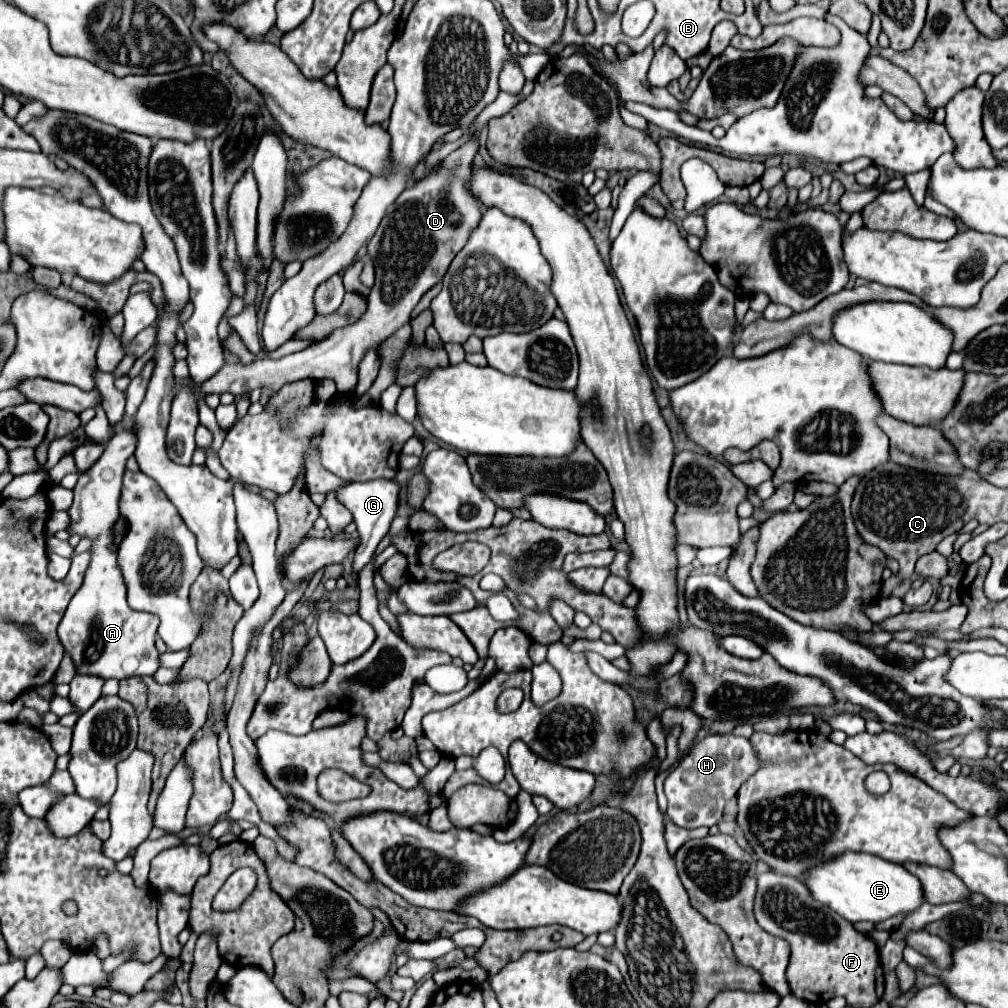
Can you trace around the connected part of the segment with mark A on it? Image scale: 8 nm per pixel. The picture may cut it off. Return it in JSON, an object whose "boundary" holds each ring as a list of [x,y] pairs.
{"boundary":[[[134,420],[132,430],[120,430],[106,446],[104,454],[100,456],[100,460],[96,462],[96,466],[92,466],[92,470],[88,470],[88,474],[82,474],[78,478],[78,484],[74,488],[74,502],[68,508],[68,516],[70,516],[70,536],[78,534],[80,538],[90,538],[92,546],[90,546],[90,566],[84,574],[84,582],[80,586],[80,590],[74,594],[60,626],[58,626],[58,638],[62,642],[62,646],[72,654],[72,660],[78,668],[78,674],[94,674],[100,678],[130,678],[130,676],[146,676],[146,674],[154,674],[160,668],[160,654],[154,646],[154,636],[158,630],[158,616],[154,614],[146,614],[146,612],[136,612],[128,606],[126,602],[126,584],[122,578],[122,570],[116,562],[116,550],[114,546],[114,524],[120,516],[118,512],[118,500],[120,500],[120,486],[122,486],[122,474],[126,470],[126,460],[134,454],[138,444],[138,424]]]}

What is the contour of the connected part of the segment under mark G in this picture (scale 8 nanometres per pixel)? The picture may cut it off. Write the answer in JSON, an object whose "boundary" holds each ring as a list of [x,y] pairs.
{"boundary":[[[372,480],[372,482],[352,482],[346,486],[340,486],[336,490],[336,498],[340,504],[344,504],[352,516],[354,516],[354,524],[358,526],[358,534],[360,534],[360,546],[356,548],[354,554],[354,564],[352,564],[352,574],[360,574],[360,570],[370,562],[372,554],[376,552],[378,542],[388,534],[388,528],[396,516],[396,508],[398,508],[398,484],[394,480]]]}

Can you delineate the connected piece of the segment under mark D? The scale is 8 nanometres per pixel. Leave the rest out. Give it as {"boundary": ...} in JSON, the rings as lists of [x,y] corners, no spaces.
{"boundary":[[[476,134],[466,144],[462,144],[458,150],[454,150],[450,156],[446,156],[432,174],[422,178],[422,182],[416,182],[416,184],[408,186],[408,190],[404,190],[398,196],[398,200],[388,208],[388,212],[382,218],[376,234],[368,242],[368,254],[370,254],[372,262],[374,262],[374,268],[376,268],[376,284],[374,284],[374,288],[368,296],[368,308],[360,316],[358,322],[334,330],[330,336],[326,336],[320,342],[310,344],[302,352],[294,352],[294,354],[288,354],[288,356],[282,356],[282,358],[268,358],[268,356],[264,358],[260,354],[252,364],[224,364],[210,380],[206,380],[200,386],[200,394],[208,396],[208,394],[230,392],[234,396],[248,396],[248,392],[254,390],[254,388],[270,388],[270,390],[276,392],[284,384],[304,380],[304,378],[314,378],[314,380],[332,378],[336,382],[340,394],[352,392],[356,388],[356,382],[358,382],[358,364],[360,364],[362,356],[366,354],[366,350],[376,348],[380,342],[384,342],[388,336],[392,336],[396,328],[404,326],[404,322],[410,320],[410,312],[414,310],[418,300],[434,284],[442,282],[452,258],[464,248],[464,242],[468,240],[468,234],[470,234],[472,226],[476,226],[476,222],[480,222],[480,214],[482,214],[480,206],[482,204],[468,190],[472,160],[478,152],[478,146],[480,144],[478,144],[478,134]]]}

